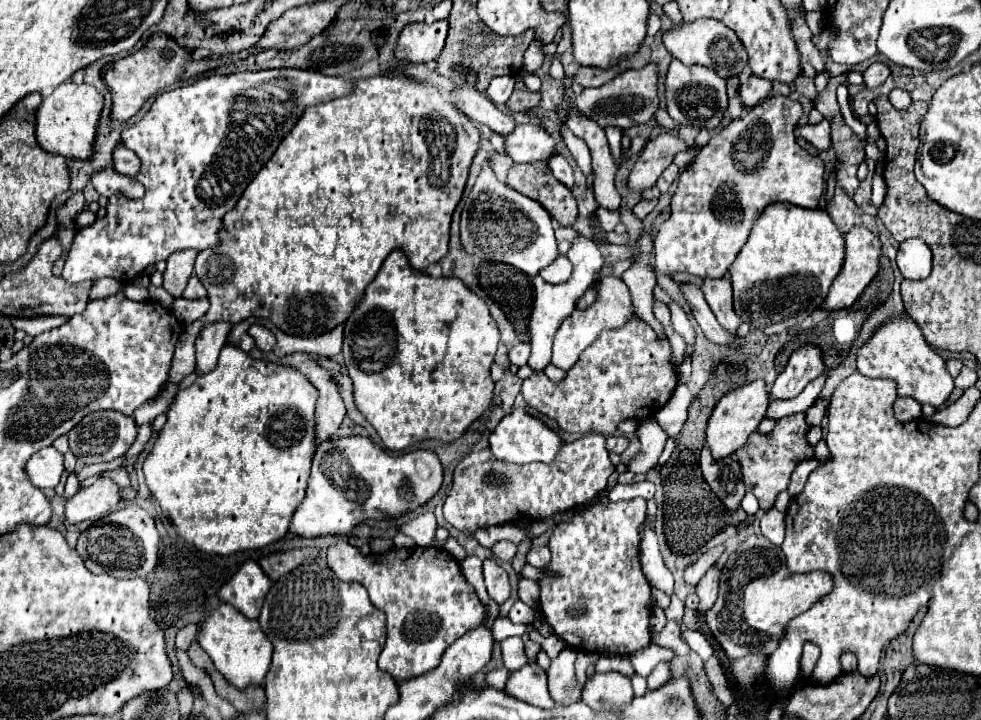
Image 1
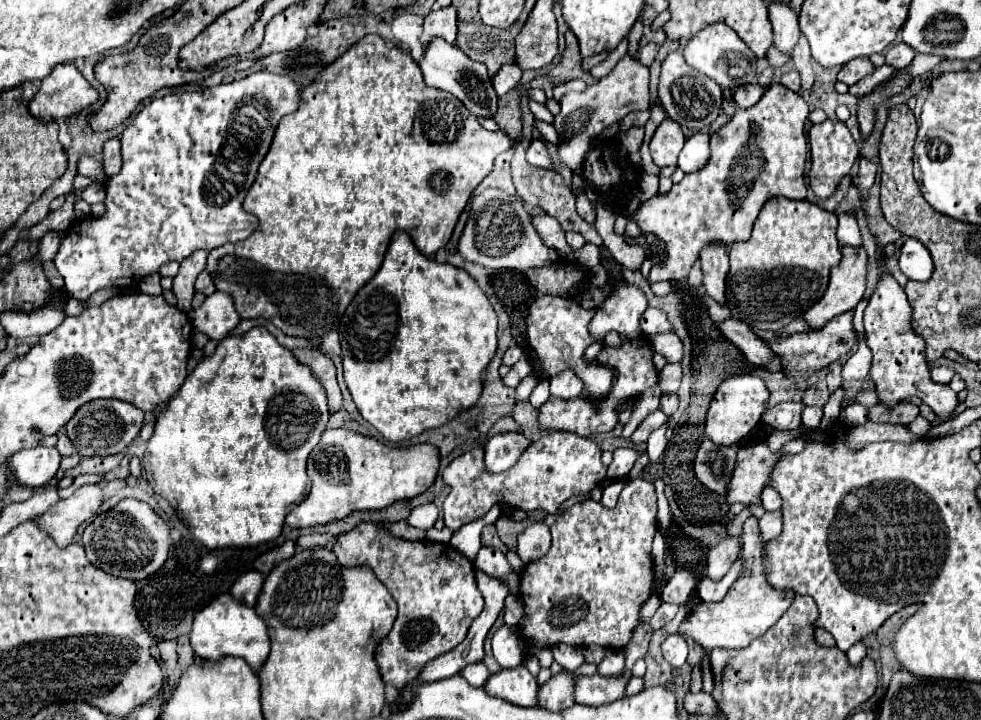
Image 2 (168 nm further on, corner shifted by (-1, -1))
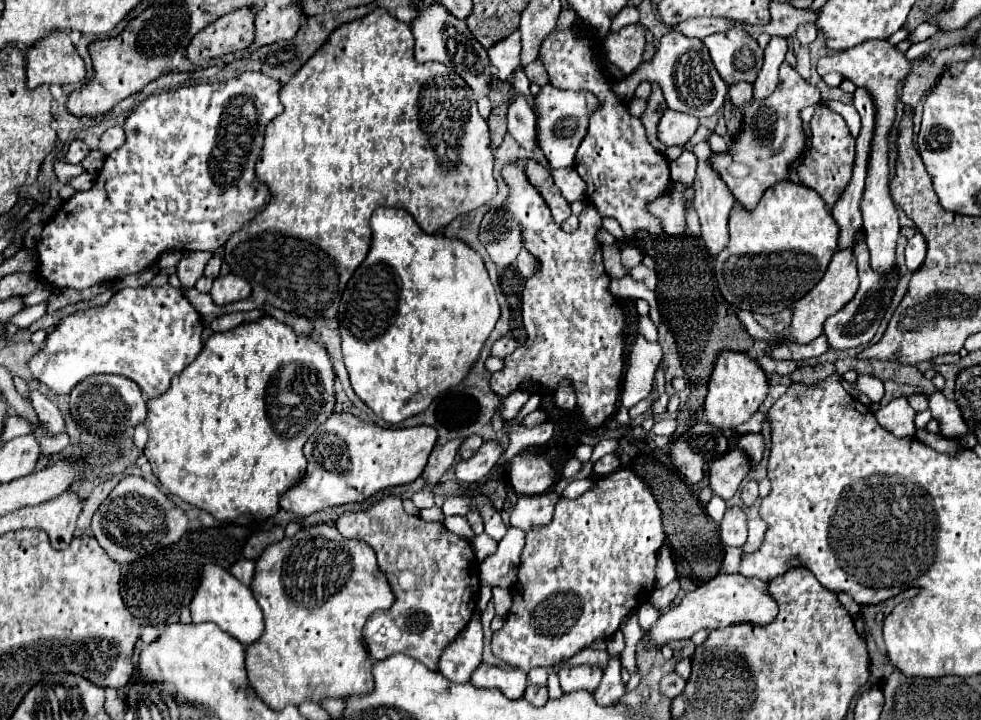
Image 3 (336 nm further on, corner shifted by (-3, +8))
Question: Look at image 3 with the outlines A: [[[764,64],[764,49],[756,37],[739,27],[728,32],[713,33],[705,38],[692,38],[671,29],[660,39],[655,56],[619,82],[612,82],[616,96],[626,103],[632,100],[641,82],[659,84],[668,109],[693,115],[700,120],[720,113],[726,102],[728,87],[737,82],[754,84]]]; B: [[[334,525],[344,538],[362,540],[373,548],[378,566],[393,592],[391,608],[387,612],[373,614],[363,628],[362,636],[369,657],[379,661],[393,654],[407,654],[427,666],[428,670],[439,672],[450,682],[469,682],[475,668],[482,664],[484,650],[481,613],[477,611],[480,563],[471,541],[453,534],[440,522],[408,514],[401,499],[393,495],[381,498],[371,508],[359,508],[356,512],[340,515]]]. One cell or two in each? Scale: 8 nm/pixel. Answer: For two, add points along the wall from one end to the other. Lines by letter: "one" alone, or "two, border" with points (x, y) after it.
A: two, border (702, 39), (701, 41), (707, 48), (716, 72), (727, 87)
B: two, border (476, 610), (462, 630), (439, 654), (436, 670)

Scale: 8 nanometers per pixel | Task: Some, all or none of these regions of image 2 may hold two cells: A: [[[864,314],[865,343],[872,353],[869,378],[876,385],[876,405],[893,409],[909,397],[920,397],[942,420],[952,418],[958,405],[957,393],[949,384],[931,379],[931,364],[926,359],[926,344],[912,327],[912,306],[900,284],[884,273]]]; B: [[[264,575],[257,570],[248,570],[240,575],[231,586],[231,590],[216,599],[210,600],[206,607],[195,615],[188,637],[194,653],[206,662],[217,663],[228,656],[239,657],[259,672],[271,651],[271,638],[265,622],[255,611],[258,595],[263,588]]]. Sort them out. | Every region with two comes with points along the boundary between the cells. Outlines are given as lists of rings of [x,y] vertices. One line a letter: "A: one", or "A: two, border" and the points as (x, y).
A: one
B: two, border (230, 592), (234, 598), (253, 608)

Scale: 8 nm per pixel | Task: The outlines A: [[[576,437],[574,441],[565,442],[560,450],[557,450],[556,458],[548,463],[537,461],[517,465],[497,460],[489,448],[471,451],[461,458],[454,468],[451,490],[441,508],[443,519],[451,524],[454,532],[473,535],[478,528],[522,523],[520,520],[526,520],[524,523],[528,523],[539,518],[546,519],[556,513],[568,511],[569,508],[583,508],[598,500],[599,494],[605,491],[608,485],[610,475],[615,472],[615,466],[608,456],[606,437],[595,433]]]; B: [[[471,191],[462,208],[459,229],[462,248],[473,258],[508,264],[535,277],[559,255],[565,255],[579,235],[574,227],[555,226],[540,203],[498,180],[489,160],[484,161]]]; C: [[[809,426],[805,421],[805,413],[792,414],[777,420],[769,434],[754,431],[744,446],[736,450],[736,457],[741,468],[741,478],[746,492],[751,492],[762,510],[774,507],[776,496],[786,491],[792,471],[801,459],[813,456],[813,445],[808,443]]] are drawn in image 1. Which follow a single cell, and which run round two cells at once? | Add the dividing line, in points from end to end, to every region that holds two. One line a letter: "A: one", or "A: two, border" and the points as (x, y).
A: one
B: two, border (556, 226), (554, 236), (559, 254)
C: one

